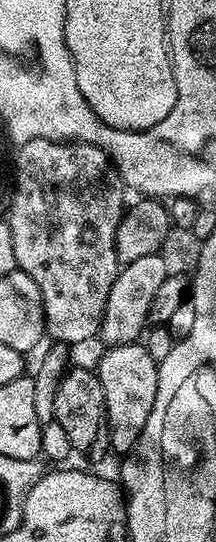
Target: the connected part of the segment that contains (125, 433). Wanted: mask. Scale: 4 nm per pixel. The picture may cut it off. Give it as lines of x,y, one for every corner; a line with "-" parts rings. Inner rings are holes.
136,342
110,346
103,352
95,371
102,384
102,396
106,396
108,444
113,455
126,456
138,444
138,436
142,436
142,428
146,428
146,420
153,411
160,367
144,345

